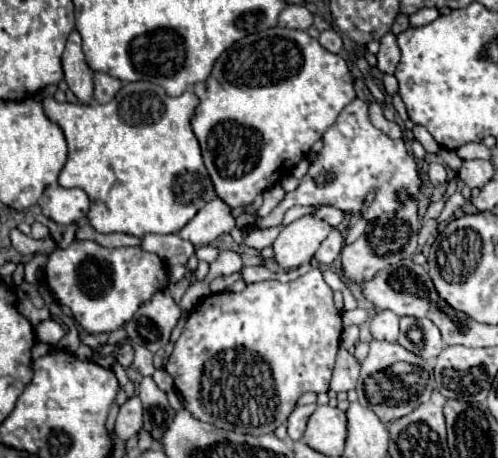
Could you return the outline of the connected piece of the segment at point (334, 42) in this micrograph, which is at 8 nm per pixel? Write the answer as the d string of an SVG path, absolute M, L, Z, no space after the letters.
M333 29L321 31L321 35L319 35L319 43L321 43L325 49L329 49L331 53L339 53L341 47L343 47L341 35L339 35L337 31L333 31Z

